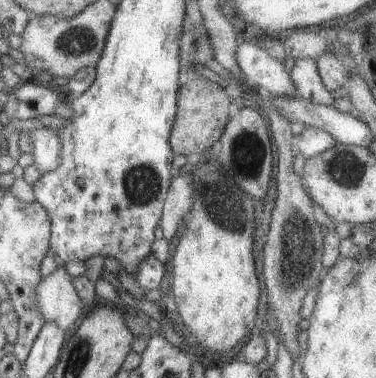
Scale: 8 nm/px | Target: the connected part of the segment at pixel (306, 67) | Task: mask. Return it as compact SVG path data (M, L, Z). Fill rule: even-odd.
M310 57L295 59L290 74L297 86L298 96L317 105L333 106L336 95L324 86L315 59Z

